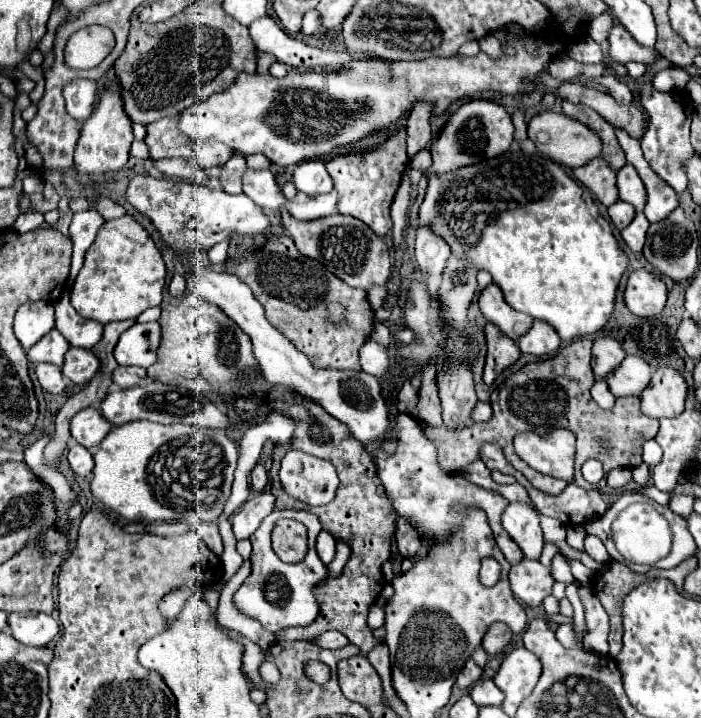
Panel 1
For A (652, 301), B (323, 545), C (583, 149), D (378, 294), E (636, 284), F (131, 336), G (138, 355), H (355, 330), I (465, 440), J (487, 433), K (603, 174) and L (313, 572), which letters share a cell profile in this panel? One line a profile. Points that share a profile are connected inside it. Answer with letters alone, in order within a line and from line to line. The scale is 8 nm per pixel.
A E
B
C
D
F G
H
I J
K
L

